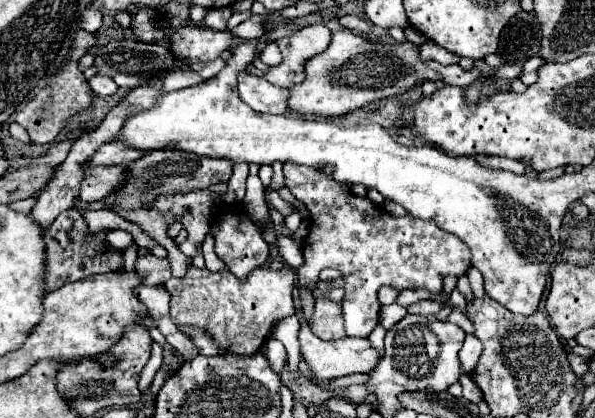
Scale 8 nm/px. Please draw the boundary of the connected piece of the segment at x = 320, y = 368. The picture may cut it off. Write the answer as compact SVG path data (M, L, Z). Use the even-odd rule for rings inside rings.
M301 310L297 312L297 318L299 318L299 324L301 324L301 328L299 328L301 358L303 358L303 362L309 366L309 370L311 370L311 374L315 376L317 382L321 382L321 380L329 382L331 378L347 376L347 374L353 374L353 372L363 372L363 374L367 374L367 372L371 372L371 370L377 366L377 362L381 360L381 354L377 354L377 352L371 348L371 344L369 344L367 338L341 338L341 340L325 342L325 340L317 338L317 336L309 330L309 326L307 326L307 322L305 322L305 314L303 314Z

